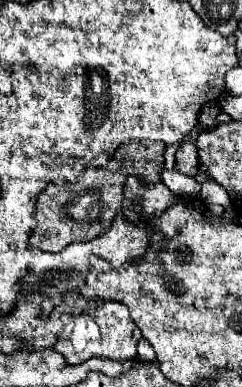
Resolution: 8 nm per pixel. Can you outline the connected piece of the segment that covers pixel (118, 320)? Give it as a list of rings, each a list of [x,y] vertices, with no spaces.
[[[107,302],[95,310],[81,314],[65,314],[65,328],[59,334],[55,350],[65,356],[67,364],[75,366],[89,358],[111,358],[117,362],[133,360],[137,356],[137,342],[141,340],[141,330],[129,316],[129,310],[119,302]]]

